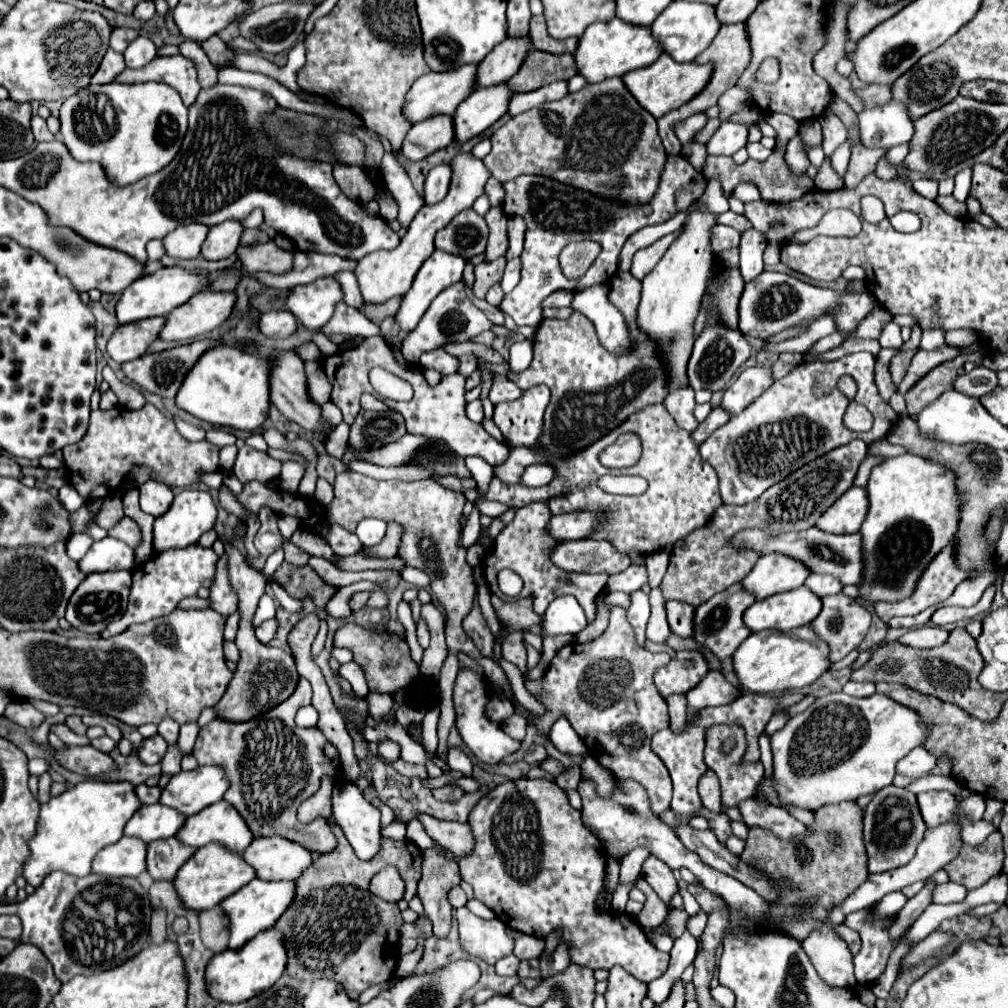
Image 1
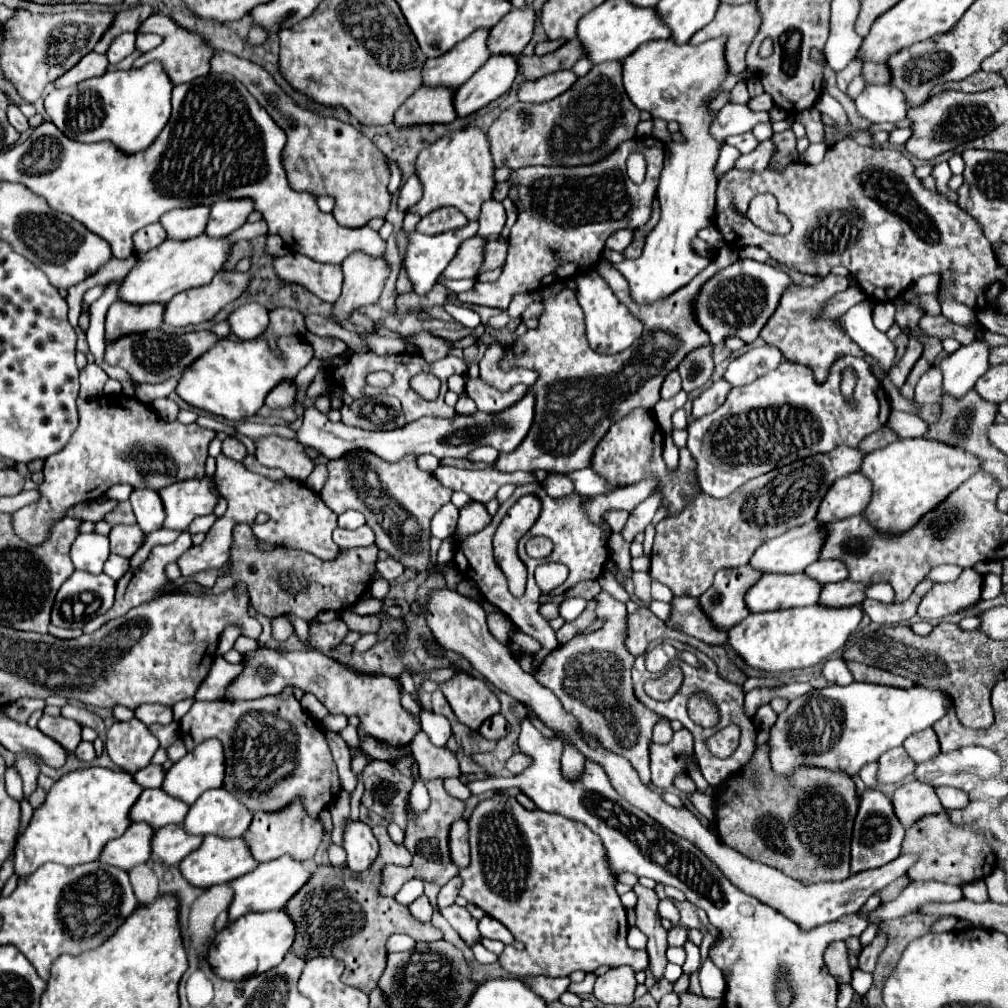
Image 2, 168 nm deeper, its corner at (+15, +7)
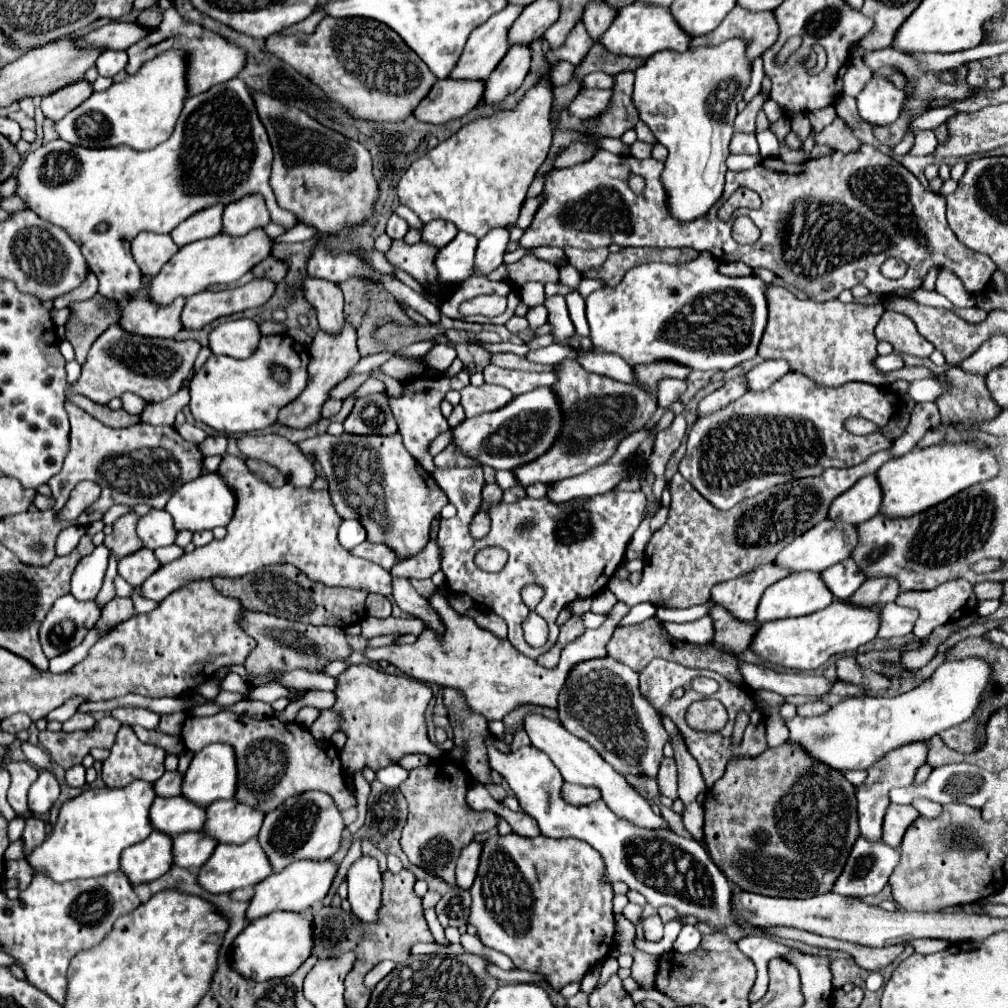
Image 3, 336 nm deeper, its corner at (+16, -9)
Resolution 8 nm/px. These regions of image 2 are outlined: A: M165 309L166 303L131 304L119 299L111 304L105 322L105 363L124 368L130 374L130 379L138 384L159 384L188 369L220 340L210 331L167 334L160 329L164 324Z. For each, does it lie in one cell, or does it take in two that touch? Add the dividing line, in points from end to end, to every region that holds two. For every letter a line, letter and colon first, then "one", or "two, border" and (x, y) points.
A: two, border (159, 329), (133, 331), (107, 342)

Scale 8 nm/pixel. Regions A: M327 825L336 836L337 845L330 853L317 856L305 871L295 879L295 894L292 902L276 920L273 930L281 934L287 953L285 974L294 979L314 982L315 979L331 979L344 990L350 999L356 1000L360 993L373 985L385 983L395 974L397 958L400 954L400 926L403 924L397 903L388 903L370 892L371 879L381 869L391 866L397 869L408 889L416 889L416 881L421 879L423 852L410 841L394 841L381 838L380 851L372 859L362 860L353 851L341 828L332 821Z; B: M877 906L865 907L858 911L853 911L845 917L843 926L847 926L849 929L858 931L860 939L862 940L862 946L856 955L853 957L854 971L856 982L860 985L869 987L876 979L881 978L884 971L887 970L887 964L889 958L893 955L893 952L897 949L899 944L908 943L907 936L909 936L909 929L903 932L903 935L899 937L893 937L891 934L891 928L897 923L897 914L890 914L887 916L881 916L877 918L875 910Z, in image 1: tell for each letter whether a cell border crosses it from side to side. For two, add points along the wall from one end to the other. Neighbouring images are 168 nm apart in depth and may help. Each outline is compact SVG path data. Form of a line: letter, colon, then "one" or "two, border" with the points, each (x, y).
A: one
B: one

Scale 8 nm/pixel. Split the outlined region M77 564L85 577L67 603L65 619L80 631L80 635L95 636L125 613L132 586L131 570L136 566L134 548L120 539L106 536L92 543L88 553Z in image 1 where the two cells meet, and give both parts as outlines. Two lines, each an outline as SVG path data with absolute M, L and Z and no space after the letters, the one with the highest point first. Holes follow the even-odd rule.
M106 536L92 543L88 553L77 564L80 571L85 574L133 570L136 566L134 548L120 542L120 539Z
M131 570L103 571L85 574L83 582L72 593L65 611L65 619L80 635L101 634L109 623L121 619L129 602L132 586Z

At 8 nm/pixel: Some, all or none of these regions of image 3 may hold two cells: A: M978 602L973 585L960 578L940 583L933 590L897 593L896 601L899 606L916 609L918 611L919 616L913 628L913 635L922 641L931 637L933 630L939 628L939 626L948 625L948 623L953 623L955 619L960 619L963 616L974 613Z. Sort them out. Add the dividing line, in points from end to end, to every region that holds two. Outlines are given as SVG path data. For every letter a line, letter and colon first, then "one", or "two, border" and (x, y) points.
A: one

